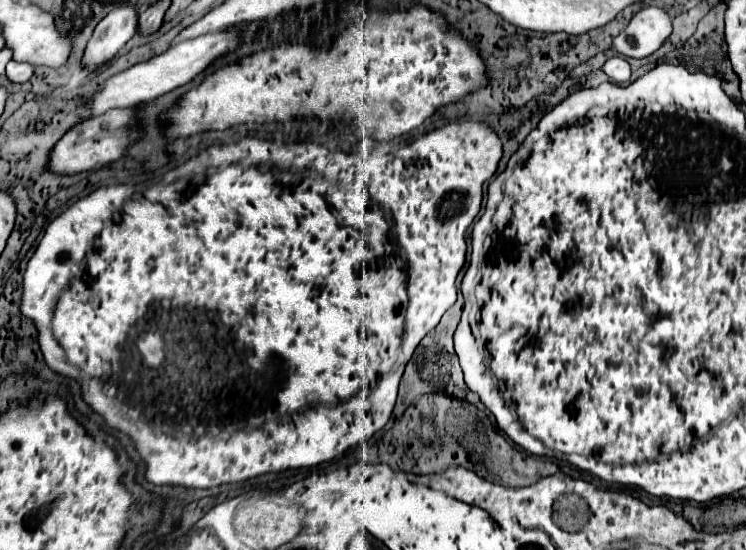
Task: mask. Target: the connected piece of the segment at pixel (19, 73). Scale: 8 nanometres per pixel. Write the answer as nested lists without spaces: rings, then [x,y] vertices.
[[[15,61],[7,63],[7,79],[13,83],[27,83],[31,79],[33,71],[35,71],[35,67],[29,63],[15,63]]]

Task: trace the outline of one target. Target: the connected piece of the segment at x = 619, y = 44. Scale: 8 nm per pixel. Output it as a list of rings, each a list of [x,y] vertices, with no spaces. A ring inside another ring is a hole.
[[[643,7],[633,15],[629,25],[613,39],[617,53],[643,59],[655,53],[671,35],[671,17],[659,7]]]

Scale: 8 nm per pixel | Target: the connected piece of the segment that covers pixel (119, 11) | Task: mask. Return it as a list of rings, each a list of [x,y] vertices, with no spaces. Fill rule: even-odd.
[[[119,5],[107,17],[103,17],[85,47],[83,67],[95,73],[105,63],[109,63],[121,51],[121,47],[135,35],[135,23],[137,13],[129,5]]]

